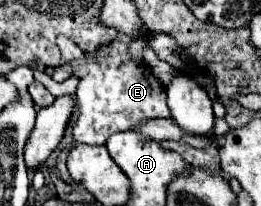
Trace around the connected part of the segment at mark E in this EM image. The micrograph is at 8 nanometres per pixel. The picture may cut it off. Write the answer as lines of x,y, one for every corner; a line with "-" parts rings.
118,34
108,46
102,48
102,52
86,54
86,58
72,60
69,66
66,64
55,69
52,78
57,82
63,82
71,76
78,76
80,84
76,90
76,108
78,108
78,120
72,128
74,140
84,144
104,144
106,138
120,130
130,130
144,118
168,118
168,106
166,106
166,88
150,74
150,70
134,60
128,58
128,44
132,36

